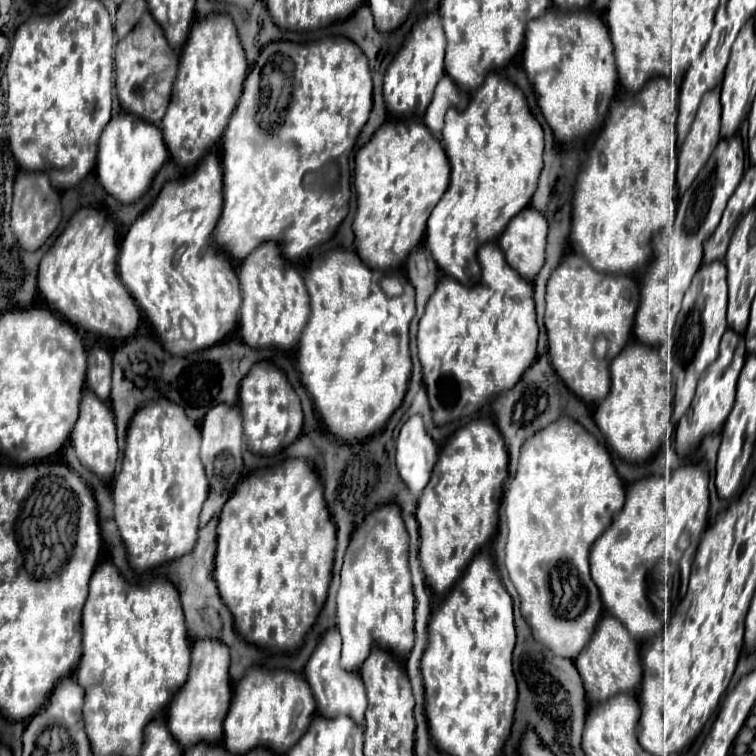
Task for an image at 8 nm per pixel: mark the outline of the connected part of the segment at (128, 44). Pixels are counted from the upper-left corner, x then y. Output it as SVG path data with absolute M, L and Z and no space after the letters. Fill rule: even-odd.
M146 12L142 20L136 24L136 28L118 42L114 66L116 66L116 94L120 106L128 114L134 114L144 122L158 126L170 102L172 82L178 72L178 54L168 46L162 28L156 24L150 12Z

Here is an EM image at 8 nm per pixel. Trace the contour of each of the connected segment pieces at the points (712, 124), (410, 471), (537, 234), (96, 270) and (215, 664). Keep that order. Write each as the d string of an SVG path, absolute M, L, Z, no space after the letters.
M720 88L710 90L698 108L696 120L678 152L678 188L680 194L696 180L702 164L710 158L720 140Z
M412 416L400 428L396 440L396 468L406 488L420 496L430 482L430 472L438 460L438 448L426 434L422 418Z
M528 206L508 224L506 232L498 240L498 246L502 248L508 264L528 282L538 276L546 260L546 236L546 216Z
M78 210L62 236L44 254L38 272L38 288L48 300L50 308L58 312L68 324L84 328L90 334L110 340L126 340L138 330L140 310L116 270L118 246L116 226L100 210Z
M194 640L192 644L192 664L188 682L174 696L166 724L170 734L182 748L190 748L190 744L198 744L198 740L214 740L214 744L222 742L222 720L226 718L226 708L230 708L230 654L226 644L218 644L216 640Z

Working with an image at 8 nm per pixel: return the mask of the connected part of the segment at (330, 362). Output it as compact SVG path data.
M332 250L310 264L304 274L304 284L310 294L310 320L302 332L297 349L297 369L304 388L308 390L316 412L320 414L326 430L340 442L352 444L354 440L368 440L378 434L390 416L402 406L412 372L408 326L414 318L414 288L402 280L404 292L388 298L380 284L376 270L368 268L354 250Z

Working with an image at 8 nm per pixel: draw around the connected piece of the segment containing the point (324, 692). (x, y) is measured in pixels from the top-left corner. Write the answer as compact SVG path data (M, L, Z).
M332 628L328 630L320 644L316 646L314 654L310 656L306 668L304 668L304 676L306 682L310 684L314 698L316 698L316 712L320 716L326 718L334 718L334 716L348 716L354 720L354 724L364 726L364 712L366 712L366 688L362 684L362 678L358 676L358 672L346 672L340 666L340 648L342 648L342 640L338 636L338 630Z

